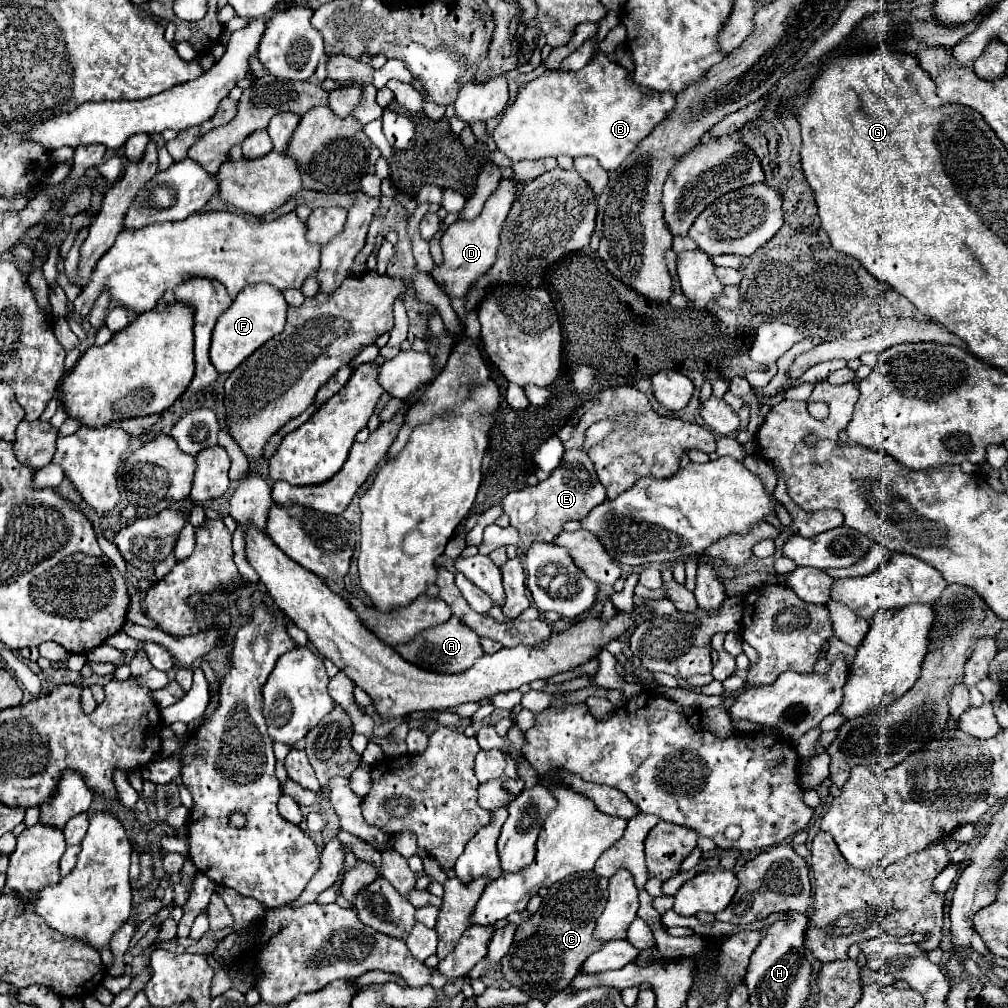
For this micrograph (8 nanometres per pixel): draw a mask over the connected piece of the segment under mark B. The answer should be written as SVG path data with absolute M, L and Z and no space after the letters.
M598 53L582 71L554 71L530 81L504 111L492 139L512 161L536 161L558 155L576 159L590 155L596 157L606 171L616 171L634 147L674 109L674 103L676 99L670 93L642 95L636 85L628 81L624 67L612 63L604 53Z

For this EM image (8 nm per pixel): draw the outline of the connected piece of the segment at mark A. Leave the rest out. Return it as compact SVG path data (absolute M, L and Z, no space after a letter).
M452 615L446 623L426 629L418 635L418 639L404 643L404 645L396 645L394 647L406 661L428 669L428 671L436 671L436 673L460 673L460 671L468 671L470 665L474 665L474 661L478 657L484 655L484 649L478 641L478 635L474 631L470 631L470 627L466 627L456 615Z

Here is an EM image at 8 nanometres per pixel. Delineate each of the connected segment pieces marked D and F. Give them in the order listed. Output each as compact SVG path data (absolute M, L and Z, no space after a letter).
M504 179L498 185L498 189L490 195L490 199L486 201L486 205L476 221L456 221L442 235L444 261L440 265L434 265L430 275L448 297L464 297L468 293L468 289L472 287L472 283L476 279L480 279L484 273L488 273L488 269L496 263L496 255L498 255L498 247L500 247L500 233L506 223L506 217L512 207L518 185L520 185L518 181Z
M250 285L246 287L228 307L212 331L210 361L218 373L232 373L246 357L250 357L260 345L264 345L274 335L282 333L286 323L286 307L282 293L270 285Z

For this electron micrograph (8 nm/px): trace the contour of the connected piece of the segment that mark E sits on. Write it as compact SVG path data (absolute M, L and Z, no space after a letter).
M568 449L562 465L552 471L546 481L540 481L536 487L524 487L508 493L502 501L502 511L510 517L510 525L520 531L522 541L518 543L518 549L524 553L534 539L554 541L566 521L582 521L604 499L606 489L598 481L598 475L586 453Z

